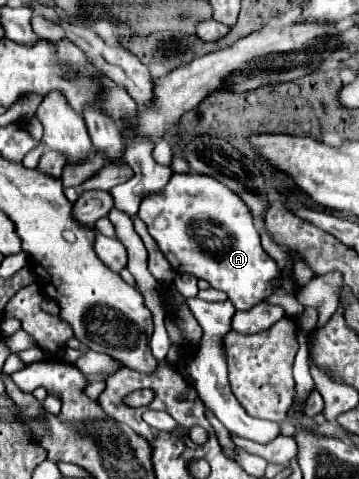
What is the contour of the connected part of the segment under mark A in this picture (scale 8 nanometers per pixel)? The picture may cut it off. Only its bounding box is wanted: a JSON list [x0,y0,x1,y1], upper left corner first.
[137,174,279,310]

